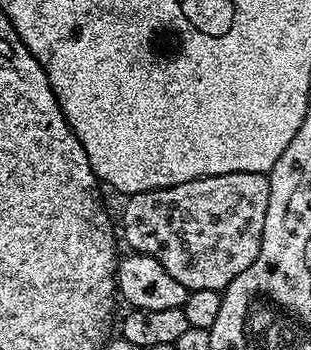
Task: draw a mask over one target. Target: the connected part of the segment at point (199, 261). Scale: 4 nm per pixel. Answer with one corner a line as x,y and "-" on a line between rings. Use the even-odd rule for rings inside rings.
238,172
237,174
206,176
205,178
197,178
193,182
181,182
177,186
138,192
126,197
125,203
127,205
123,208
123,228
121,224
122,239
123,236
127,239
128,249
131,252
140,252
149,258
157,258
157,262
161,262
161,266
165,266
165,270
169,270
169,274
173,274
173,278
177,278
177,282
181,282
181,286
185,286
190,291
217,290
222,292
229,286
229,282
233,282
233,278
237,278
237,274
245,274
245,270
249,270
249,266
253,266
253,262
257,262
257,254
261,250
261,238
265,230
265,210
269,210
270,185
271,181
264,173

